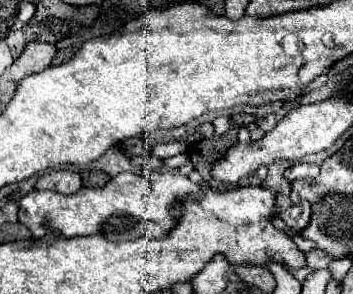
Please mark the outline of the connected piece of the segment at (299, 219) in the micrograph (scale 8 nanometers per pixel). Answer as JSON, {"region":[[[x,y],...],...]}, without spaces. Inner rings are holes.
{"region":[[[302,201],[302,203],[298,203],[298,205],[292,205],[292,207],[288,207],[286,211],[282,211],[280,213],[280,219],[292,229],[292,231],[296,231],[296,233],[300,233],[304,227],[308,227],[308,223],[310,223],[310,203],[308,201]]]}

